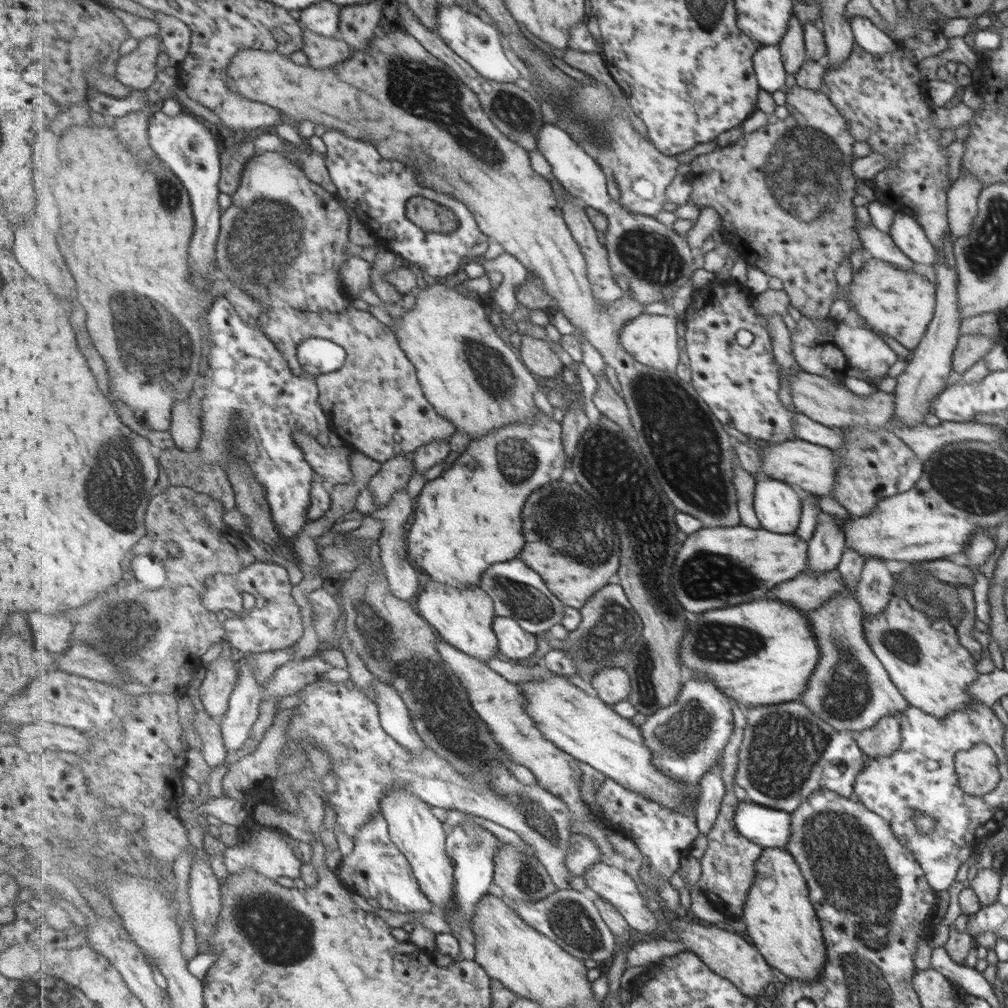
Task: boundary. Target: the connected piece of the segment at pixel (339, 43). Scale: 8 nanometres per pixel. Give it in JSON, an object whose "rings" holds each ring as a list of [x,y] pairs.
{"rings":[[[303,27],[303,29],[304,47],[302,51],[308,56],[310,64],[315,68],[332,67],[352,56],[353,48],[343,38],[329,38],[313,32],[310,28]]]}

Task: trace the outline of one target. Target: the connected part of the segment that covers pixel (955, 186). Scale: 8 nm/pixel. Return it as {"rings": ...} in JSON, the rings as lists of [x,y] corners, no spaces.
{"rings":[[[961,173],[947,190],[947,218],[951,236],[970,233],[973,218],[977,216],[976,200],[982,184],[972,174]]]}

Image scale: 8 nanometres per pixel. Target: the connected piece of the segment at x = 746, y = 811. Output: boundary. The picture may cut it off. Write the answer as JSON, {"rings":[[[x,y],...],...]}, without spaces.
{"rings":[[[743,800],[736,804],[732,821],[741,836],[762,849],[787,848],[788,812]]]}

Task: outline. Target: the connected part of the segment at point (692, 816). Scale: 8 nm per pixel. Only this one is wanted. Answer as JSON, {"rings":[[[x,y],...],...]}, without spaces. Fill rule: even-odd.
{"rings":[[[607,777],[599,790],[598,807],[602,808],[603,820],[617,824],[629,832],[629,836],[637,844],[650,864],[652,882],[659,890],[666,912],[683,912],[679,902],[679,892],[668,883],[667,879],[675,874],[681,862],[692,850],[693,841],[700,837],[697,810],[693,805],[684,809],[672,809],[657,801],[647,799],[642,794],[633,792],[617,780]],[[659,878],[667,878],[660,881]]]}

